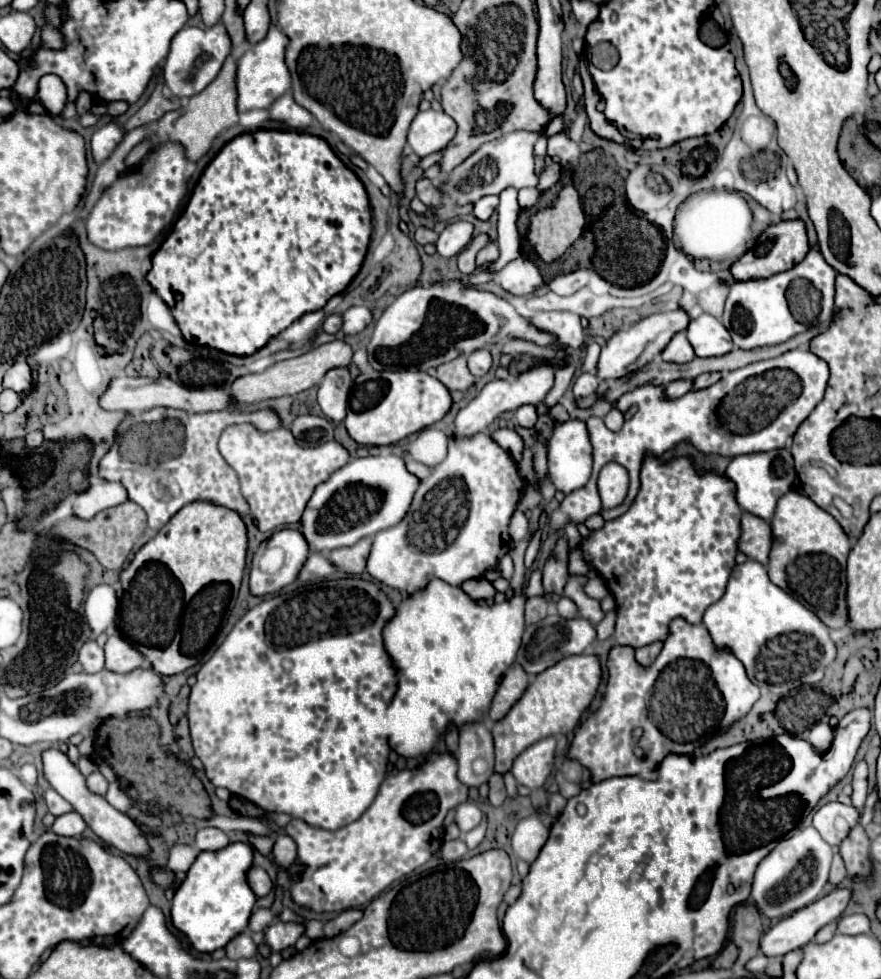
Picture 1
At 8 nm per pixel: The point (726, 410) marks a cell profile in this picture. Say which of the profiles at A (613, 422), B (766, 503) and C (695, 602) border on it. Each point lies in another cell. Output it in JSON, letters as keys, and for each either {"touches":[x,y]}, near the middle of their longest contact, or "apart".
{"A":{"touches":[609,428]},"B":{"touches":[759,452]},"C":{"touches":[638,489]}}

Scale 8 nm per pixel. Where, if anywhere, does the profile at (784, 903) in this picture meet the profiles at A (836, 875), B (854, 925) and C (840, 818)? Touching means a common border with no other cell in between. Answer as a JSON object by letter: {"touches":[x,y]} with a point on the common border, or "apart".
{"A":{"touches":[830,866]},"B":"apart","C":{"touches":[822,836]}}

